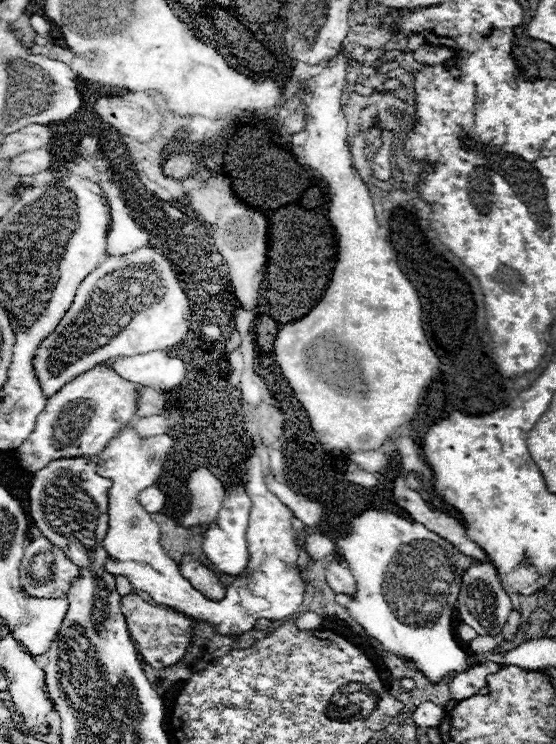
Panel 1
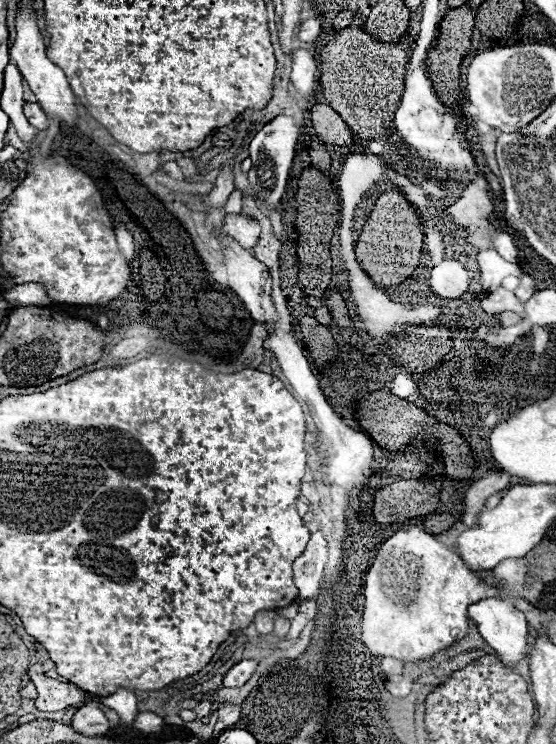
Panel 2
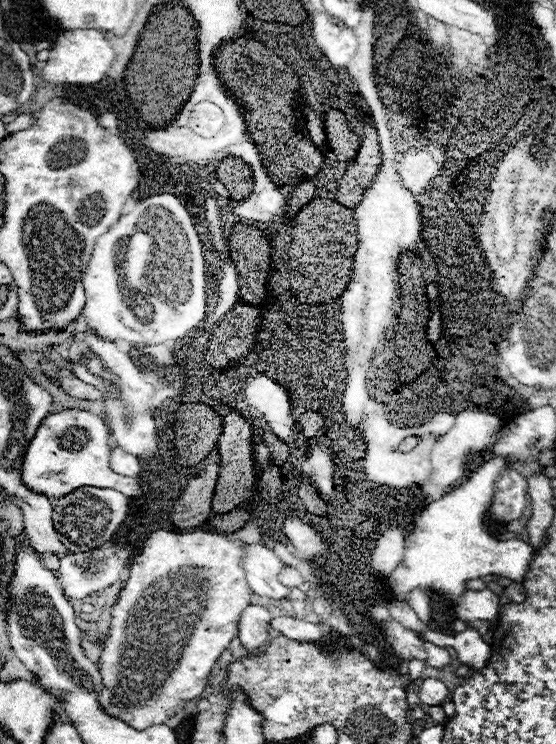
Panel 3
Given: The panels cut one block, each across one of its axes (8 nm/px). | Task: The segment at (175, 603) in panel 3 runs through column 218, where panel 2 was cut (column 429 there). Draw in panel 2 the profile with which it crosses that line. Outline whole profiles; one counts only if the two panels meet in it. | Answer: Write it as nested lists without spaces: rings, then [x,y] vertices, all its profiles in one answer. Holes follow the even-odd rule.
[[[414,526],[398,530],[382,544],[368,570],[362,640],[376,656],[390,656],[404,662],[430,658],[466,636],[466,610],[470,604],[500,594],[500,590],[484,584],[478,574],[468,570],[454,550],[432,538],[434,534],[414,530]],[[370,614],[378,614],[378,626],[370,626]]]

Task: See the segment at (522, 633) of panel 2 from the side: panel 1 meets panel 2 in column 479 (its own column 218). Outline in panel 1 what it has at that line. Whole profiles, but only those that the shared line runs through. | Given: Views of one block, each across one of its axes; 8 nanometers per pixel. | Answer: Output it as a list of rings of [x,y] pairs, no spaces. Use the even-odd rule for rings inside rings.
[[[126,426],[118,432],[118,436],[110,442],[110,446],[106,446],[106,450],[102,450],[98,454],[98,458],[102,462],[98,462],[98,474],[106,476],[112,480],[112,488],[108,490],[108,534],[104,538],[104,550],[108,552],[108,560],[106,560],[106,570],[114,576],[126,576],[132,584],[134,590],[146,592],[156,604],[166,604],[172,608],[178,608],[186,614],[190,614],[196,620],[204,620],[206,624],[214,626],[220,634],[244,634],[250,632],[256,624],[258,618],[268,616],[268,614],[280,614],[280,618],[290,618],[292,614],[298,612],[298,606],[302,604],[304,598],[304,584],[300,578],[300,572],[296,570],[296,558],[298,558],[298,550],[294,546],[294,528],[292,528],[292,510],[288,506],[284,506],[272,492],[268,492],[264,478],[262,478],[262,462],[258,456],[250,456],[246,468],[248,468],[248,482],[246,482],[246,492],[252,500],[252,510],[250,510],[250,520],[248,520],[248,552],[250,552],[250,562],[248,562],[248,570],[244,576],[238,576],[230,586],[228,586],[228,594],[222,602],[212,602],[206,600],[198,590],[192,588],[192,584],[182,578],[182,574],[178,572],[178,566],[172,558],[166,556],[162,544],[160,544],[160,530],[158,524],[150,518],[150,514],[142,508],[142,504],[136,500],[136,496],[146,490],[148,486],[154,486],[154,482],[162,476],[162,464],[170,452],[170,448],[174,446],[174,440],[168,434],[160,434],[160,436],[150,436],[150,438],[140,438],[138,432],[134,430],[134,426]]]

